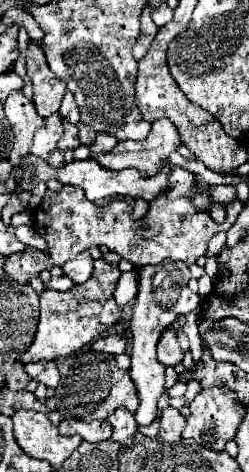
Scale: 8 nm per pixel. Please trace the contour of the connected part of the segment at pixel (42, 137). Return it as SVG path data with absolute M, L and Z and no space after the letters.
M51 114L43 120L43 126L35 132L31 152L39 158L47 158L49 152L57 148L57 142L63 138L63 118L59 114Z

